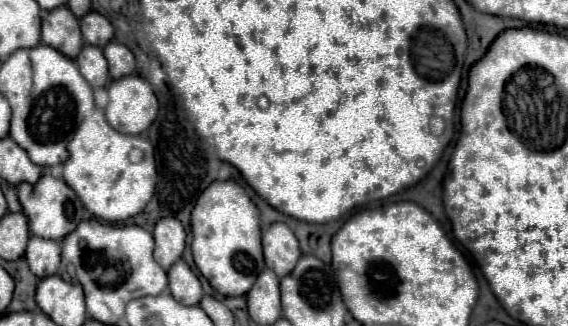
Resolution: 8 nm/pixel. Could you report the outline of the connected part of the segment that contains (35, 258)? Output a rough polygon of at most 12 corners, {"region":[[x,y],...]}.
{"region":[[32,235],[26,249],[30,271],[38,279],[60,265],[60,241]]}

